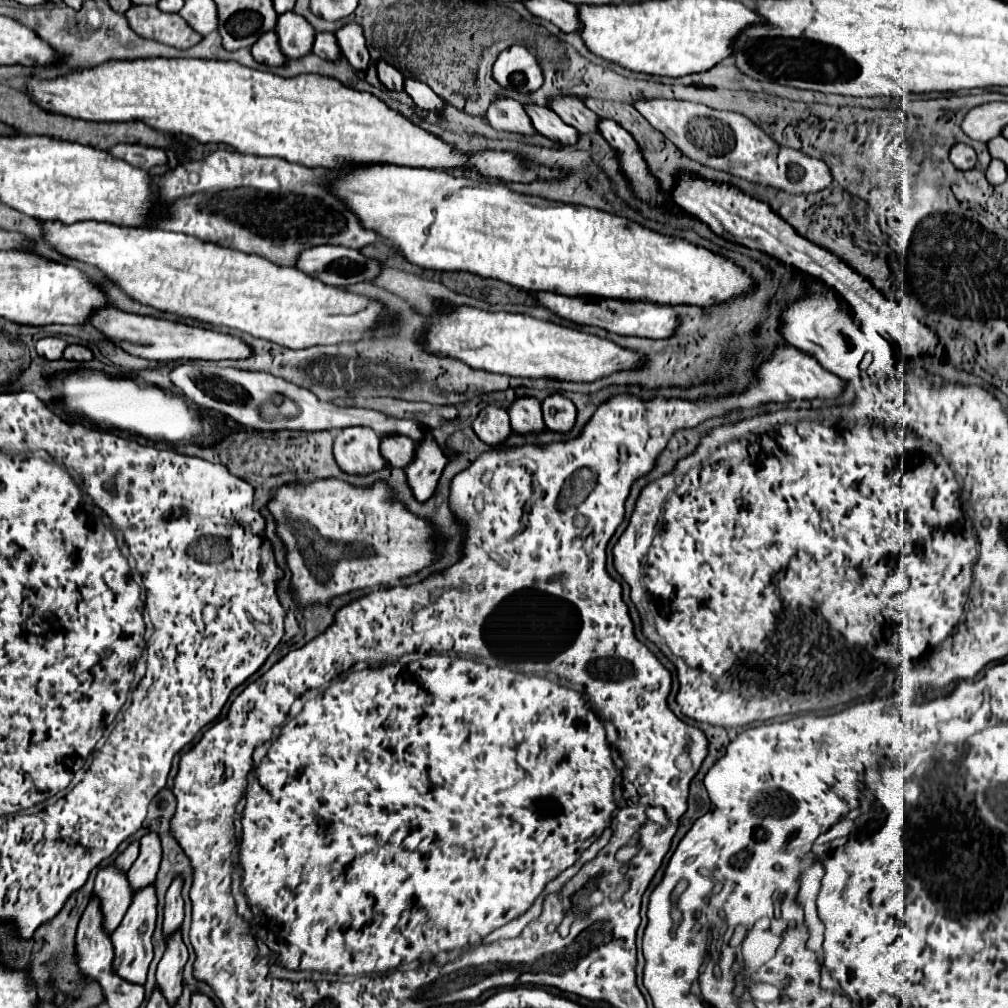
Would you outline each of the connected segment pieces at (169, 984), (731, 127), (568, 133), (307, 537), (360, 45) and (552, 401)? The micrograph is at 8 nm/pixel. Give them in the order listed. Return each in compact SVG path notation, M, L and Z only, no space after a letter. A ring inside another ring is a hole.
M174 935L174 939L170 939L170 943L166 945L166 953L156 971L156 985L170 1007L174 1007L182 995L182 969L186 961L188 949L182 943L182 937Z
M640 99L632 103L648 123L666 135L684 155L698 159L708 167L722 169L730 175L772 185L788 193L814 193L832 183L832 173L822 159L804 155L790 147L778 147L756 123L740 113L718 111L702 103L692 101L670 101L670 99Z
M528 103L524 109L538 133L542 133L554 141L566 143L566 145L574 145L578 141L578 131L574 131L574 127L562 123L562 119L558 119L558 115L554 111L550 111L548 107Z
M320 479L308 485L284 485L276 497L268 503L270 513L278 523L278 535L288 547L288 565L292 571L292 585L296 589L296 601L310 605L314 601L330 601L330 597L344 595L354 589L376 587L390 583L398 577L408 577L432 561L432 537L430 527L414 517L398 501L388 501L390 487L376 483L374 487L360 489L338 479Z
M352 21L352 23L346 23L344 27L340 27L334 35L338 39L338 47L340 47L342 55L350 61L350 65L354 69L366 69L370 63L370 55L366 49L366 39L364 39L362 27L356 21Z
M552 395L544 399L542 413L546 427L554 433L568 433L576 423L576 407L564 395Z

